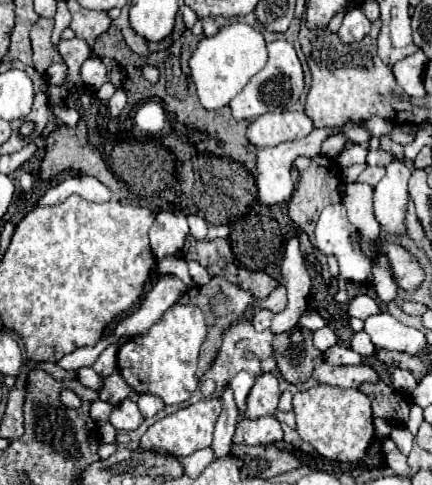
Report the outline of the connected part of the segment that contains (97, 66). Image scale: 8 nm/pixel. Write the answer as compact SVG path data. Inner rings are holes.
M86 59L80 69L80 75L82 81L92 89L100 89L102 83L106 83L106 67L102 59Z

